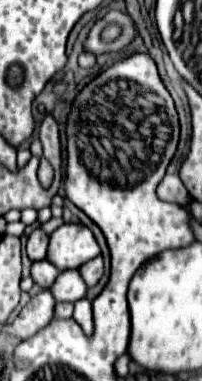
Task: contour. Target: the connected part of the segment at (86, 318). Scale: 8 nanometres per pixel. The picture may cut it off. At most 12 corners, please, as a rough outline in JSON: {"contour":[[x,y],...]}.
{"contour":[[86,298],[74,304],[74,320],[86,336],[94,332],[92,304]]}

